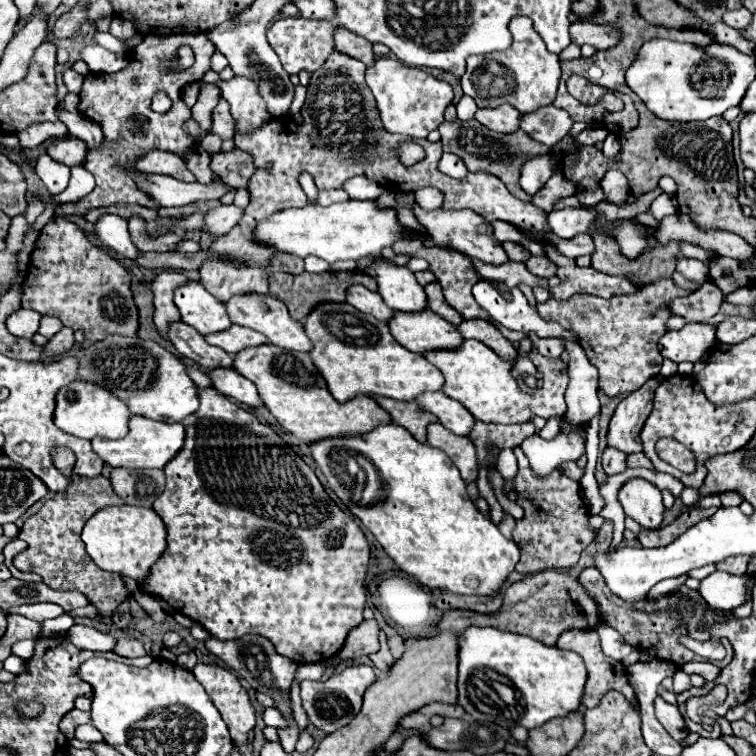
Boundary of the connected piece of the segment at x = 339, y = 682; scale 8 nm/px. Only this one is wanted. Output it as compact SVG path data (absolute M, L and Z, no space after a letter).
M368 665L344 667L340 673L334 673L326 681L302 681L300 699L302 699L302 707L308 715L308 721L314 727L322 729L324 733L334 733L336 729L348 725L354 719L354 715L360 711L362 695L366 691L366 687L370 687L372 681L376 681L376 675L374 675L372 667L368 667Z

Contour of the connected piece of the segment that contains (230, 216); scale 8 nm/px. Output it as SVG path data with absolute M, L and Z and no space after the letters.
M220 205L206 215L206 229L214 237L220 237L228 233L242 219L242 215L244 215L244 209L236 205Z

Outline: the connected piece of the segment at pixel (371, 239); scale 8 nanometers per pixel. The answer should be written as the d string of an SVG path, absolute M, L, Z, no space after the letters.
M346 199L342 203L334 203L328 207L322 205L306 205L302 209L284 209L258 223L256 241L268 241L272 247L306 257L316 255L328 263L338 259L362 259L368 255L382 255L384 247L392 247L398 241L414 241L424 239L426 233L412 231L398 221L398 213L392 207L378 207L376 201L356 201Z

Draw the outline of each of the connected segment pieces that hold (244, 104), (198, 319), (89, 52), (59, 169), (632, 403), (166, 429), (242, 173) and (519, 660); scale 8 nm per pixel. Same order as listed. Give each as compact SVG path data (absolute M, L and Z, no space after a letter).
M210 69L203 80L217 83L222 97L230 103L232 117L236 123L236 133L250 135L254 129L270 121L266 103L262 101L256 83L252 83L248 77L234 77L230 81L222 81L218 79L218 73Z
M188 279L188 283L176 287L174 303L182 315L182 321L202 335L224 331L232 325L224 305L210 295L200 281Z
M88 45L82 49L82 59L88 63L92 73L116 73L130 65L128 57L110 53L100 45Z
M42 153L38 157L38 161L34 165L34 171L52 195L62 193L68 185L68 179L70 179L70 169L66 165L58 163L56 159L52 159L48 153Z
M658 375L648 379L640 389L632 391L628 397L624 397L610 421L610 433L608 433L608 445L624 451L624 453L636 453L642 451L640 447L640 431L644 421L648 419L652 411L652 399L656 393L656 387L662 385L666 377Z
M132 415L128 427L130 427L130 431L122 439L114 439L114 441L104 439L104 437L92 439L92 449L110 467L130 467L130 469L158 467L158 469L162 469L184 445L182 423L164 423L164 421L154 421L154 419L148 419L142 415Z
M232 149L228 153L212 155L212 171L230 187L240 189L240 187L248 185L256 167L248 153L244 153L240 149Z
M466 627L458 635L458 705L466 709L466 713L476 721L498 721L498 717L490 717L476 709L470 701L468 685L472 675L478 669L494 669L496 673L510 679L510 683L520 691L524 701L524 711L518 717L518 725L526 729L534 729L544 725L554 717L564 717L568 711L580 707L580 695L584 693L586 671L584 661L578 653L570 651L570 659L564 649L548 647L538 639L528 635L520 635L514 631L498 629L498 627Z

